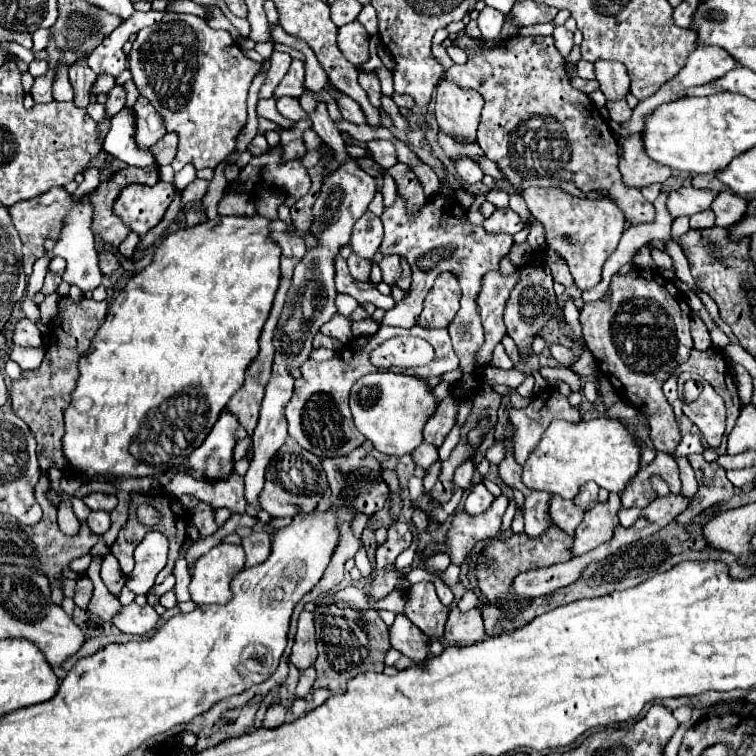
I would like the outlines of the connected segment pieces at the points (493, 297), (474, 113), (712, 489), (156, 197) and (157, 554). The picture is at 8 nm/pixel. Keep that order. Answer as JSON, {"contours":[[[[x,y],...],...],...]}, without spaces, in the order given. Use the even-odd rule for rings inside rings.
{"contours":[[[[498,271],[488,273],[488,277],[484,277],[484,289],[478,297],[478,307],[480,307],[482,325],[486,331],[486,341],[480,347],[480,351],[476,353],[476,363],[474,363],[476,367],[490,365],[492,349],[504,337],[502,313],[504,313],[504,305],[506,305],[508,297],[510,297],[512,285],[516,285],[516,277],[518,277],[518,271],[510,277],[502,277]]],[[[442,79],[436,87],[436,119],[448,135],[476,137],[482,111],[482,95],[474,89],[460,89],[458,83]]],[[[688,455],[688,461],[696,473],[698,493],[690,499],[688,507],[676,517],[678,523],[690,523],[704,509],[728,501],[734,495],[734,485],[728,481],[724,467],[718,463],[708,463],[702,455]]],[[[158,181],[156,185],[128,185],[116,199],[114,211],[134,233],[144,237],[160,221],[174,195],[174,185],[166,181]]],[[[148,531],[142,543],[136,547],[136,567],[128,575],[126,585],[136,593],[136,595],[146,595],[152,585],[156,575],[164,569],[166,557],[168,557],[168,539],[158,533],[158,531]]]]}

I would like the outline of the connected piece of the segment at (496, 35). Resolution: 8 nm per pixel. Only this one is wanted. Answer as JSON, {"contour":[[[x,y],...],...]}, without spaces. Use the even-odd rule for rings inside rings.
{"contour":[[[488,5],[480,11],[478,27],[480,27],[480,31],[482,31],[486,41],[500,39],[502,25],[504,25],[504,13],[500,13],[500,11],[496,11],[494,7],[488,7]]]}

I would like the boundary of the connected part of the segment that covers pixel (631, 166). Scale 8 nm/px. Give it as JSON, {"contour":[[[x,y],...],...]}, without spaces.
{"contour":[[[634,133],[620,139],[620,147],[620,173],[626,185],[642,189],[652,183],[664,183],[672,175],[672,169],[652,161],[646,155],[642,133]]]}

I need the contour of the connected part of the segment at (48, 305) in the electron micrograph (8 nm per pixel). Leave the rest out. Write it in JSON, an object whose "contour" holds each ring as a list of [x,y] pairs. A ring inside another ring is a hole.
{"contour":[[[52,293],[45,297],[44,301],[39,305],[40,320],[43,324],[48,324],[56,316],[58,310],[58,293]]]}

